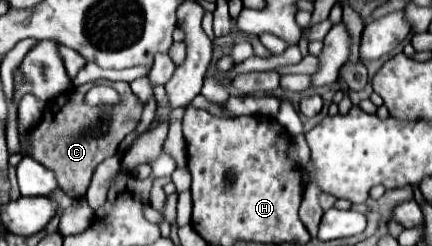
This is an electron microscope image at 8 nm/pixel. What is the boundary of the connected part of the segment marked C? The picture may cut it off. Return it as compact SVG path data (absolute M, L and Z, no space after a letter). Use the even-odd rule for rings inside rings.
M97 81L97 83L85 83L73 87L67 93L53 99L45 107L41 123L27 135L27 147L19 145L17 149L19 155L29 155L35 161L43 163L47 169L51 169L59 181L59 187L73 199L85 195L97 165L117 153L119 143L125 139L125 135L135 131L143 113L143 101L133 95L129 83L109 83L109 81ZM97 83L107 83L115 87L121 95L121 105L107 111L89 109L83 103L83 97ZM105 123L107 123L107 133L105 133Z

